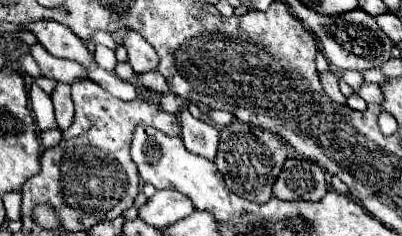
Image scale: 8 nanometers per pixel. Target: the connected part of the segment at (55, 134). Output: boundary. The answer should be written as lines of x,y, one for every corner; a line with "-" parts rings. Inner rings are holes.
51,129
51,131
41,133
43,147
55,147
55,145
59,145
59,141
61,141
61,129

